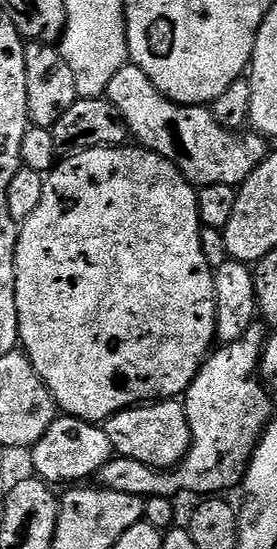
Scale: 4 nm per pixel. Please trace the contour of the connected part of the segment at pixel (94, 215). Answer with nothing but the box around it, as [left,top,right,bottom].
[16,146,216,425]

